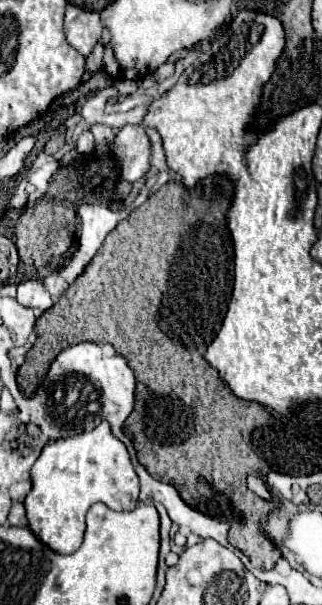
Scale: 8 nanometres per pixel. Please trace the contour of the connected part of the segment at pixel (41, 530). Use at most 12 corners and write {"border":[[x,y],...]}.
{"border":[[108,421],[52,439],[30,469],[28,529],[82,545],[90,505],[138,507],[140,481]]}

